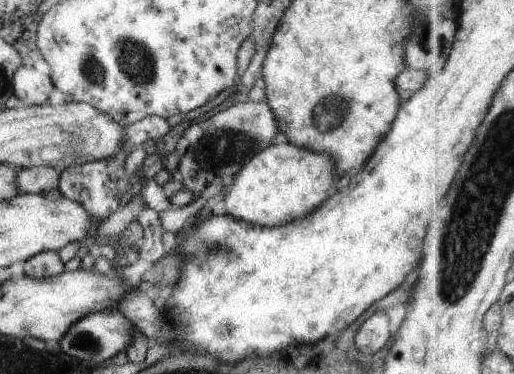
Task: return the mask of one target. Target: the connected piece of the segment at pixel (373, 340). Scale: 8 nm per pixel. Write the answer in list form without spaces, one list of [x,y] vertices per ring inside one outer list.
[[[385,311],[369,316],[355,332],[353,338],[355,348],[366,357],[379,351],[390,336],[388,324]]]

